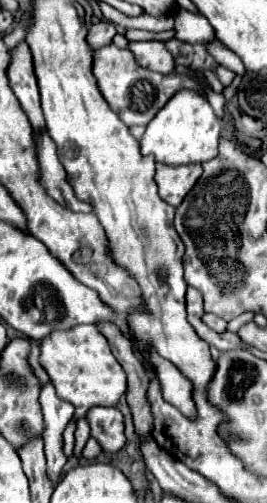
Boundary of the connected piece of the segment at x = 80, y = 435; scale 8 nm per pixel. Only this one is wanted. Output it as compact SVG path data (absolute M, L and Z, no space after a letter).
M78 419L78 427L76 427L76 447L74 447L74 455L76 457L82 457L82 449L86 445L88 437L90 437L90 429L88 429L86 419Z

